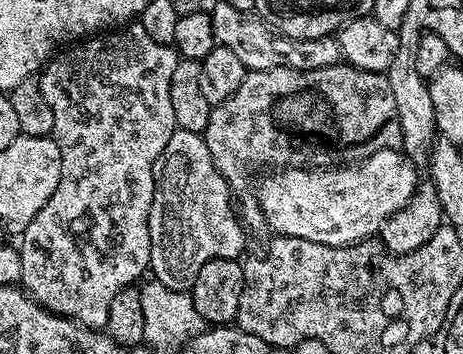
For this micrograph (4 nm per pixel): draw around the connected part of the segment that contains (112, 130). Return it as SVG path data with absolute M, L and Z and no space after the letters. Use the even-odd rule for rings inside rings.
M136 21L131 25L121 26L119 29L109 30L107 33L97 34L95 37L85 38L83 41L73 42L65 46L63 50L52 56L46 66L39 72L40 88L50 101L50 109L54 109L54 129L51 138L56 140L58 149L62 149L62 177L58 181L58 189L54 189L54 197L42 205L38 217L30 221L30 225L19 236L18 250L22 261L22 273L19 286L28 292L28 295L36 303L40 303L48 311L56 315L64 315L68 319L74 319L84 327L104 329L108 326L110 317L110 304L114 297L122 293L122 289L133 286L140 274L149 270L150 261L150 205L154 197L154 165L166 149L166 141L178 129L174 121L174 105L170 105L170 77L174 73L174 65L178 56L175 47L154 41L146 29Z

